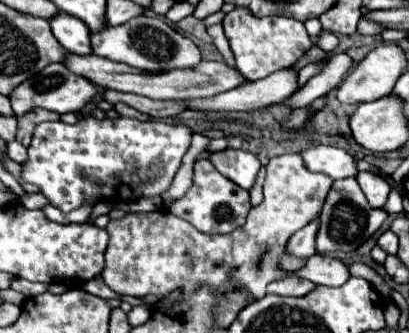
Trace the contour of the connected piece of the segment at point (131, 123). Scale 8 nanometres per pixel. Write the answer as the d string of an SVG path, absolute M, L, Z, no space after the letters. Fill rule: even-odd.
M80 118L78 124L70 126L64 122L42 122L36 126L32 144L28 148L28 162L22 164L22 178L40 188L40 192L62 212L70 212L86 204L88 198L102 200L120 200L130 202L138 198L162 196L170 184L174 174L182 164L182 156L186 154L192 140L192 130L180 124L166 122L140 122L134 118Z

